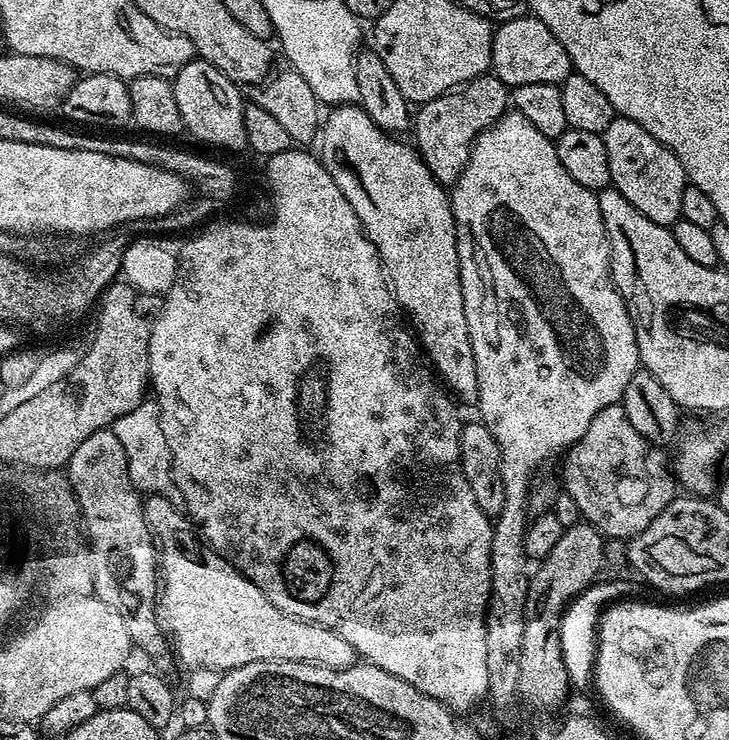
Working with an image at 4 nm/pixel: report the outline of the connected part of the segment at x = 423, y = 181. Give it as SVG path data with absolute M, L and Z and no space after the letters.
M355 103L342 104L329 112L332 113L323 117L318 133L320 163L324 165L330 178L338 182L338 190L346 194L346 202L354 206L354 214L358 214L364 233L372 240L380 256L392 295L396 297L396 303L400 305L403 315L410 321L423 355L430 361L435 375L443 381L449 393L457 397L460 395L470 402L478 401L478 370L462 302L456 223L445 185L439 184L434 174L430 174L426 162L421 160L420 153L411 143L403 144L400 141L403 139L384 132L366 115L363 108Z

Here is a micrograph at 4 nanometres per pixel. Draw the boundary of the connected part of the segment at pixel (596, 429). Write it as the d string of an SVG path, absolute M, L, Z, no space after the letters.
M621 404L606 406L590 422L586 434L578 438L578 442L567 449L564 460L564 478L562 477L563 491L578 502L581 517L593 528L600 531L605 538L613 536L621 542L636 536L640 531L646 530L658 514L668 509L669 504L678 495L678 484L670 471L670 460L664 457L663 447L657 446L653 441L642 438L634 426L630 426L630 418L626 418L626 410Z

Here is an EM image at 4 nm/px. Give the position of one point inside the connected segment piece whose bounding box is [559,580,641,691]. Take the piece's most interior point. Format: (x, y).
(578, 632)

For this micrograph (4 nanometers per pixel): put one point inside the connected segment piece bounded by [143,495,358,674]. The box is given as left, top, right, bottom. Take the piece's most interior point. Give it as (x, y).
(214, 617)

